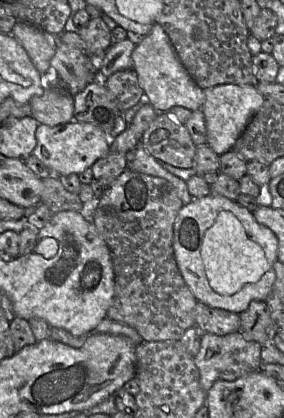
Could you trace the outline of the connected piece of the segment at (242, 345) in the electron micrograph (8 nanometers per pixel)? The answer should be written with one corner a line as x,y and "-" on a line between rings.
240,331
225,336
202,333
199,352
193,357
200,373
200,385
207,392
218,380
234,381
253,371
259,370
262,346
247,340

